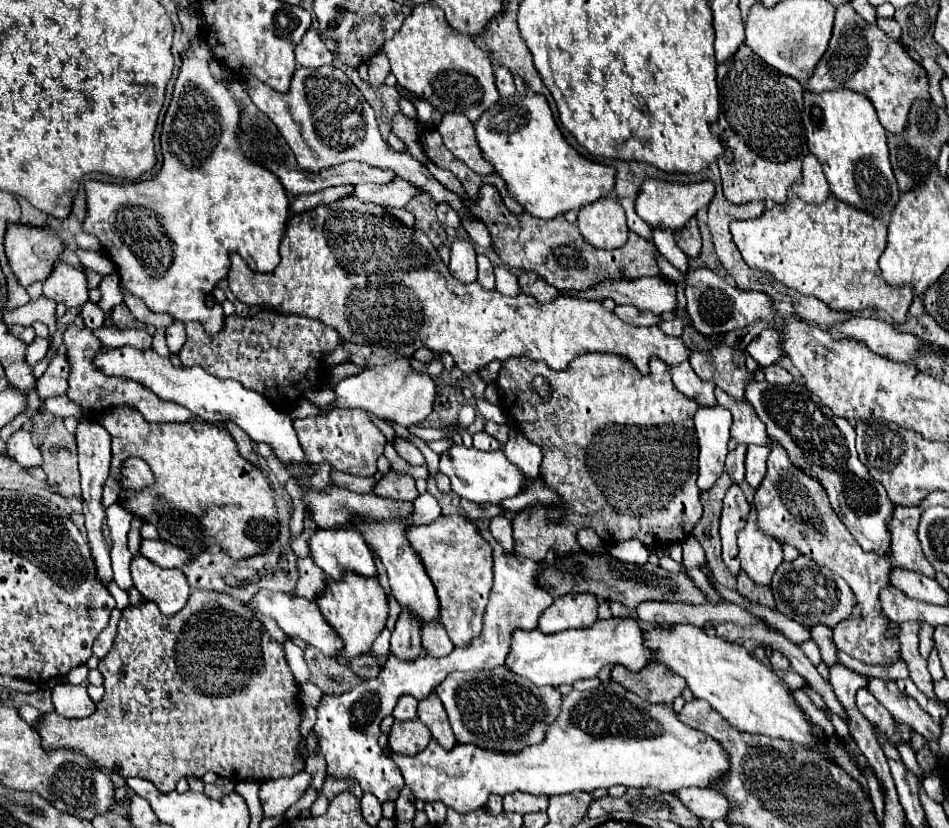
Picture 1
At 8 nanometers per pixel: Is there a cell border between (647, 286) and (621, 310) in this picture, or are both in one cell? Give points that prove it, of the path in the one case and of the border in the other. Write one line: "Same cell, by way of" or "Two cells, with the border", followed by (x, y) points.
Two cells, with the border (617, 305), (631, 305), (637, 307), (639, 310), (650, 312), (656, 315), (661, 315)

